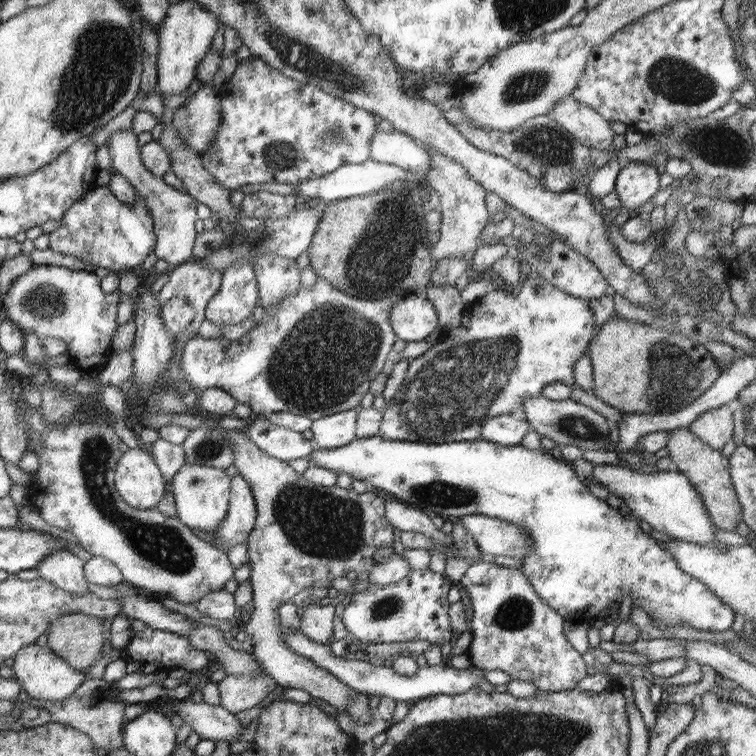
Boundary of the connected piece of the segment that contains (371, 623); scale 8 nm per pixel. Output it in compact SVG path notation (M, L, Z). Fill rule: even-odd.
M412 570L400 582L380 587L372 585L353 595L342 622L348 634L354 639L368 643L410 642L424 640L431 644L447 644L452 638L448 622L446 594L452 582L440 573L428 570Z

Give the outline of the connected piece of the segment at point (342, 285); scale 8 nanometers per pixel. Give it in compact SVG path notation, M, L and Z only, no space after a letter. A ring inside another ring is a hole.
M391 187L377 193L327 203L308 248L310 266L319 278L353 297L368 301L385 297L396 298L400 294L413 291L421 292L426 284L430 284L434 260L428 246L422 242L424 238L420 222L412 212L413 208L410 208L406 196L401 190Z

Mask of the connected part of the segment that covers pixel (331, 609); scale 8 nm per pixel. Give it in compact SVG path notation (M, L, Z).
M319 602L303 607L300 617L300 631L310 640L328 645L332 638L333 618L335 616L335 604L331 602Z

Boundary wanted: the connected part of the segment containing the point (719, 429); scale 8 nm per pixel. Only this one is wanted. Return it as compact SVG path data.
M729 404L707 410L690 423L687 429L707 442L714 450L721 450L734 434L733 411Z

